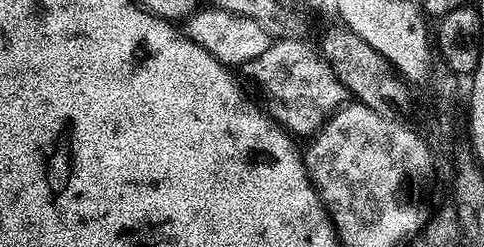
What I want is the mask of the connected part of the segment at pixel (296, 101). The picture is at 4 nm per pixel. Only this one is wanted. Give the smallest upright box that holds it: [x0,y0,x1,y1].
[244,38,348,138]

